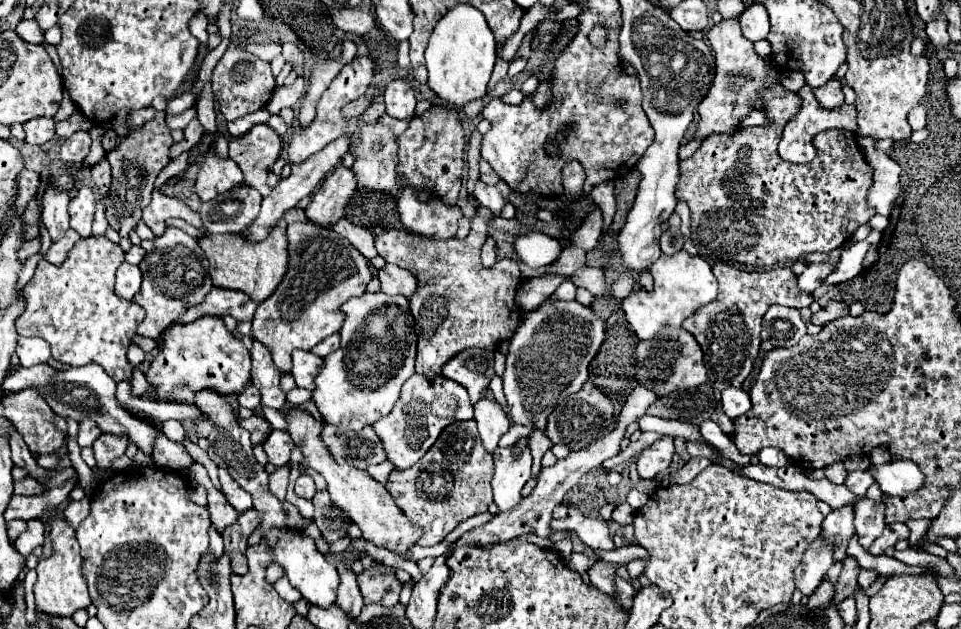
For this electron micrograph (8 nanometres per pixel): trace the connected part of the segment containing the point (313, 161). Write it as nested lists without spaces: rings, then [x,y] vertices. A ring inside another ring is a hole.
[[[344,133],[344,137],[338,137],[336,141],[328,143],[322,151],[314,153],[312,157],[308,157],[308,161],[302,161],[300,165],[292,165],[292,173],[290,173],[286,179],[278,181],[278,185],[272,189],[272,193],[270,193],[268,197],[264,197],[258,219],[256,219],[256,221],[254,221],[254,223],[252,223],[244,233],[246,233],[252,241],[262,241],[262,239],[266,239],[268,229],[276,225],[276,221],[284,215],[286,209],[294,207],[300,199],[304,199],[306,195],[310,195],[310,193],[316,191],[316,187],[326,179],[326,175],[328,175],[328,173],[338,165],[340,157],[348,151],[348,145],[350,145],[350,137]]]

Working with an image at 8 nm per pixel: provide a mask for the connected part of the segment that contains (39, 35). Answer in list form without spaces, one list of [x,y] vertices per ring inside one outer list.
[[[20,19],[18,27],[16,27],[16,33],[24,41],[30,41],[30,43],[42,43],[44,41],[44,33],[40,31],[40,27],[34,19]]]

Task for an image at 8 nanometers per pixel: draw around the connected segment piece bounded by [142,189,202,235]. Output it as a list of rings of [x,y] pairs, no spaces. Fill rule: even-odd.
[[[154,189],[150,205],[146,205],[142,213],[144,223],[154,231],[154,235],[162,235],[166,229],[166,219],[170,217],[183,219],[198,229],[202,227],[202,217],[198,211],[192,211],[184,201],[168,197],[162,191]]]

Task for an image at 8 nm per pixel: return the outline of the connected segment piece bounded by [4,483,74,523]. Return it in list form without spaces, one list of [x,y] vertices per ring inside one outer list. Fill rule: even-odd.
[[[66,483],[64,487],[56,487],[56,489],[48,489],[44,495],[34,495],[34,497],[22,497],[22,495],[14,495],[10,499],[8,509],[4,511],[4,521],[14,521],[14,519],[34,519],[34,517],[42,517],[44,513],[48,513],[48,509],[60,505],[68,493],[74,489],[74,483]]]

